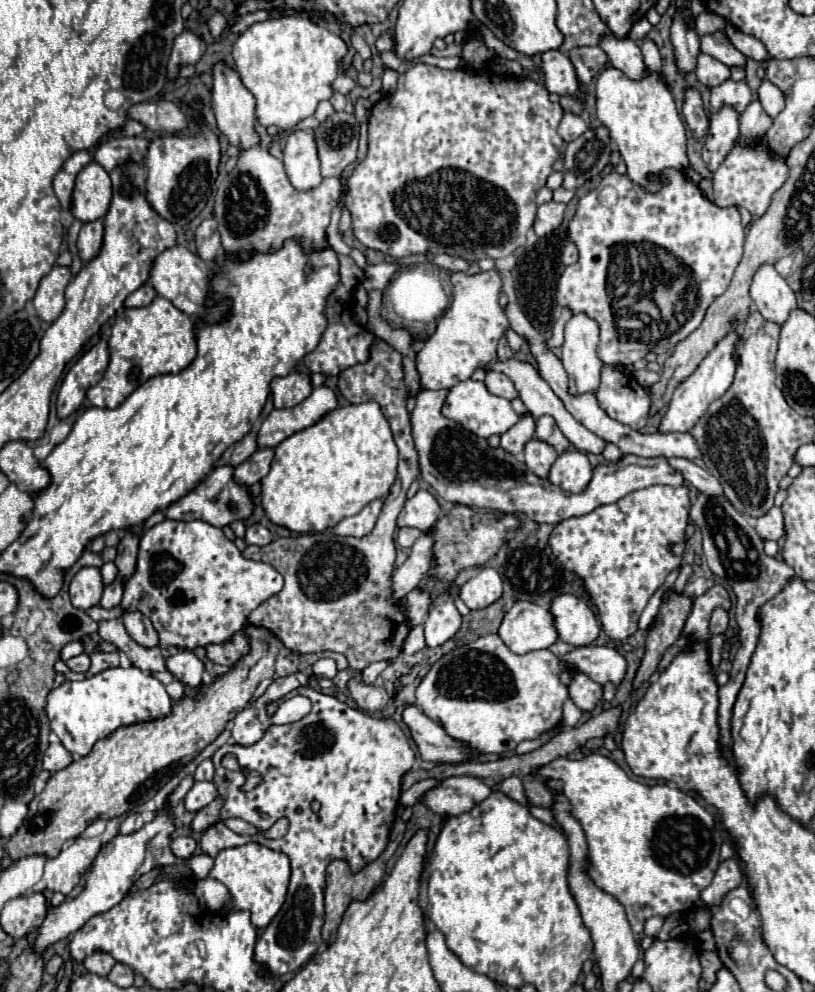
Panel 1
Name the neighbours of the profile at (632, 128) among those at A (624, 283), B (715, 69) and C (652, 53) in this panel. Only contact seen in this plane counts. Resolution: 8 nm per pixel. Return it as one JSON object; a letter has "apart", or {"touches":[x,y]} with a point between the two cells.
{"A":{"touches":[658,177]},"B":"apart","C":{"touches":[653,71]}}

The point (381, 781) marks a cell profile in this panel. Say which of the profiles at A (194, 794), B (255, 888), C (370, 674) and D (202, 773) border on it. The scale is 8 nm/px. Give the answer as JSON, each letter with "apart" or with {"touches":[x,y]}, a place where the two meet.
{"A":{"touches":[216,788]},"B":{"touches":[272,849]},"C":"apart","D":{"touches":[213,769]}}

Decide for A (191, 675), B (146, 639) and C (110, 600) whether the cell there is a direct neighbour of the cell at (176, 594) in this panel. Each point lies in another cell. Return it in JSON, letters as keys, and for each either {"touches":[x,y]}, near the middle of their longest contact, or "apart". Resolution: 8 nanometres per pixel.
{"A":{"touches":[184,648]},"B":{"touches":[148,619]},"C":{"touches":[123,591]}}

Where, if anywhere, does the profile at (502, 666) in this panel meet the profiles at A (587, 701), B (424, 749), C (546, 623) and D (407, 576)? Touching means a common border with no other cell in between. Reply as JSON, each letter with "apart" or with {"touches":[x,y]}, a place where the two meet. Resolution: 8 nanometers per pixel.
{"A":{"touches":[567,691]},"B":{"touches":[446,730]},"C":{"touches":[513,651]},"D":"apart"}

